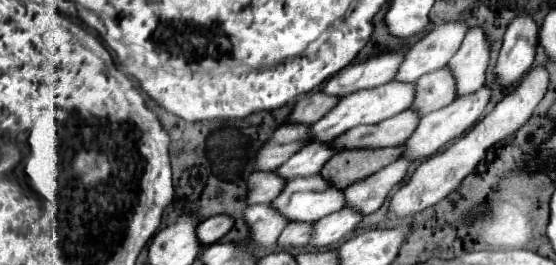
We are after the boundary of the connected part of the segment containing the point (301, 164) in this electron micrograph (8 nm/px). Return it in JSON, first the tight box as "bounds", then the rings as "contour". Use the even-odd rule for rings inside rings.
{"bounds":[276,145,334,181],"contour":[[[306,145],[298,153],[294,153],[286,163],[282,163],[276,169],[276,175],[286,181],[314,175],[320,171],[320,165],[324,165],[324,161],[328,161],[328,157],[332,155],[334,153],[332,149],[328,149],[328,145]]]}

